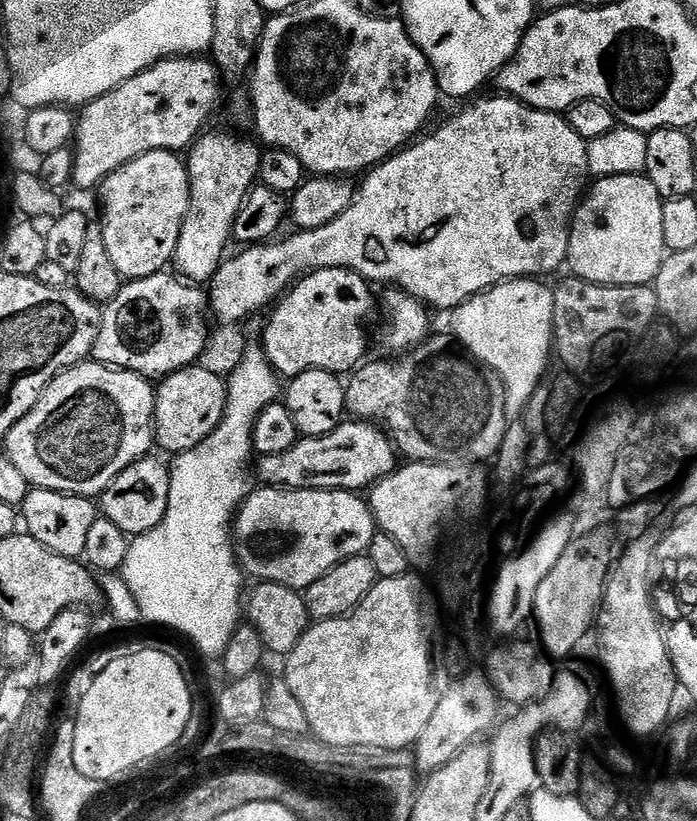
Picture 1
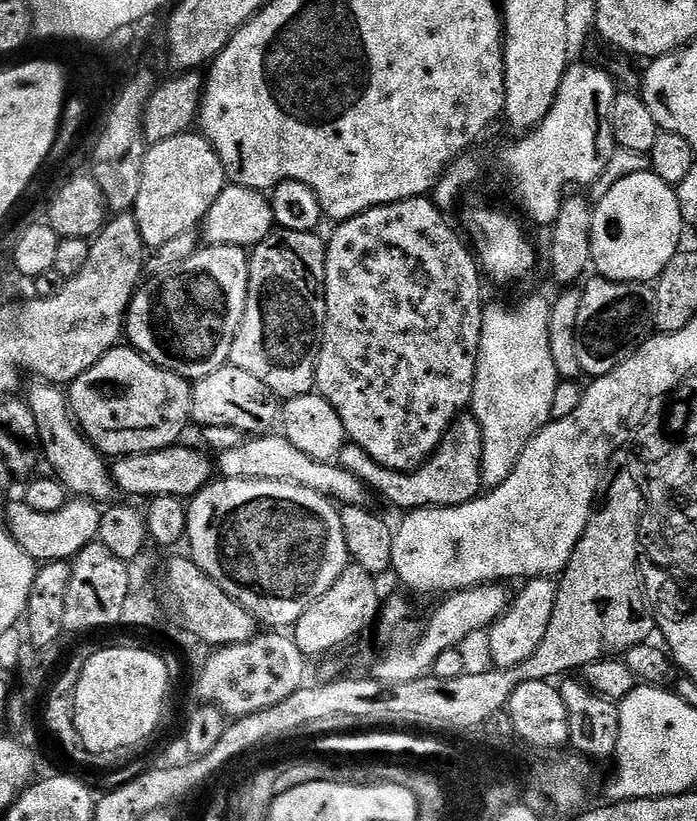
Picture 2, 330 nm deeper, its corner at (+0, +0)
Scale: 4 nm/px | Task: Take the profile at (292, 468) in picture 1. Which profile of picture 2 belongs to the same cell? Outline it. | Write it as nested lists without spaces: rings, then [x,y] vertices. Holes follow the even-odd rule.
[[[181,446],[163,448],[157,452],[147,452],[146,454],[138,454],[137,456],[121,456],[111,465],[112,481],[115,482],[117,489],[119,489],[121,493],[125,492],[125,494],[128,495],[125,496],[128,498],[136,498],[132,496],[144,496],[143,498],[151,498],[154,496],[194,497],[198,495],[207,484],[213,483],[214,460],[207,451],[204,451],[204,453],[199,452],[196,448],[180,447]]]

